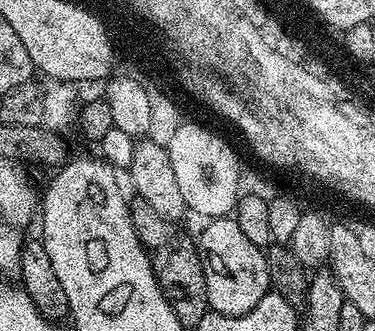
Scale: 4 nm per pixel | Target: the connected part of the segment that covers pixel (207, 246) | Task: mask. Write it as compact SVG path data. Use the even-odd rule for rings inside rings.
M216 217L213 223L208 223L204 227L204 232L198 235L198 246L200 248L200 260L204 262L204 272L206 273L206 297L208 306L219 315L241 315L250 313L258 301L267 295L270 290L270 280L266 269L266 257L264 251L246 233L242 233L242 228L238 226L235 218Z

